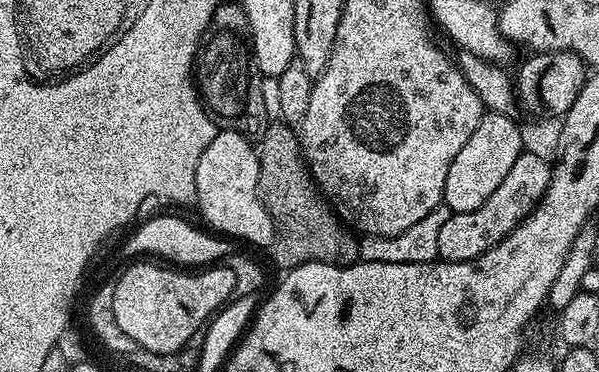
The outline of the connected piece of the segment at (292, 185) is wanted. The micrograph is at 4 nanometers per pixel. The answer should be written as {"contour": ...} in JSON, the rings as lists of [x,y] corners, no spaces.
{"contour":[[[278,120],[266,128],[256,143],[259,160],[257,194],[275,227],[271,251],[284,268],[318,262],[332,266],[352,266],[360,259],[354,231],[337,217],[337,211],[323,197],[301,155],[301,140],[292,125]]]}

